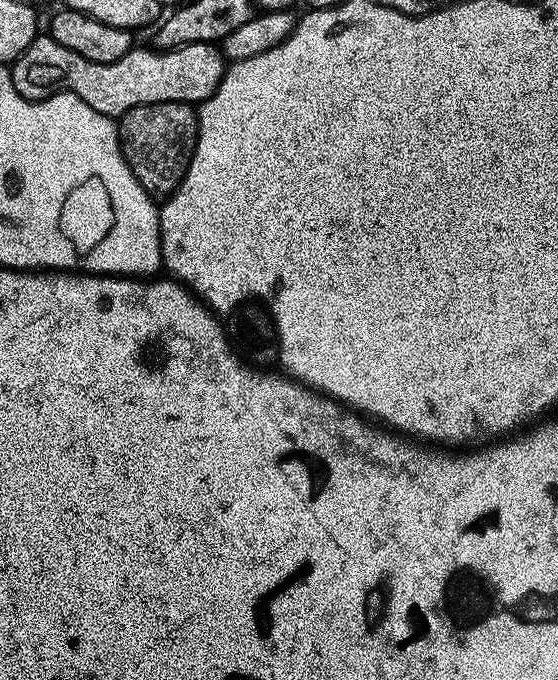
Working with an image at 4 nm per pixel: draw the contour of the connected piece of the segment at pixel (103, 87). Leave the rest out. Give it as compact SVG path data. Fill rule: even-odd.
M38 34L26 46L26 50L10 66L14 90L22 94L27 100L42 100L46 96L54 96L58 92L72 92L90 110L98 110L98 114L119 118L125 116L134 106L153 104L154 102L182 102L183 104L199 105L210 94L214 94L216 87L222 82L226 61L224 53L215 43L210 44L183 44L181 48L167 50L153 50L151 47L133 47L118 62L90 62L82 58L82 54L74 54L74 50L66 50L54 38L47 34Z

